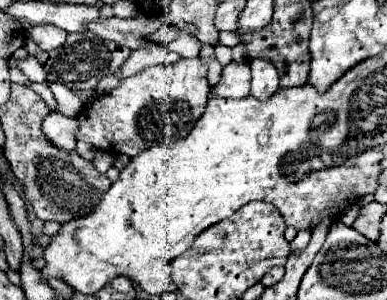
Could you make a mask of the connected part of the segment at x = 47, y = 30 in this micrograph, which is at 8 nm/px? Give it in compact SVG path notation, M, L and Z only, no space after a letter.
M37 25L27 31L27 37L33 39L43 51L53 51L65 43L67 33L55 25Z

